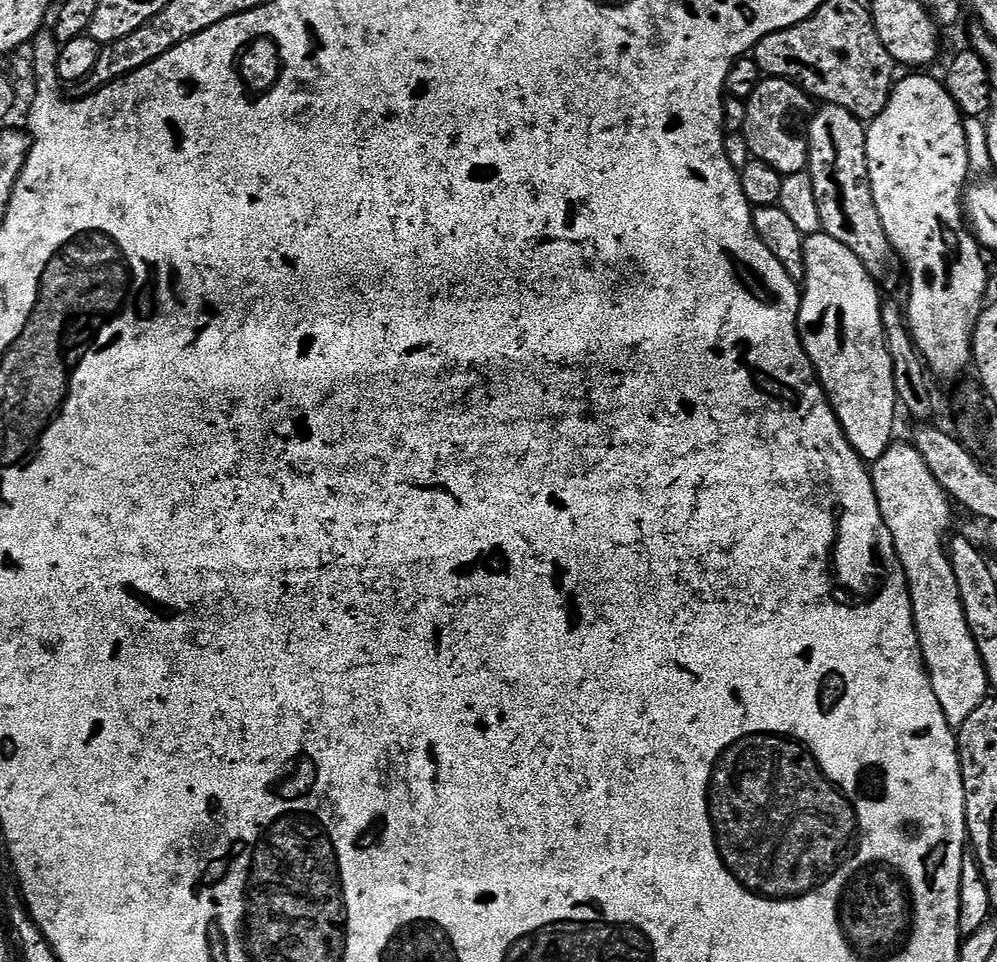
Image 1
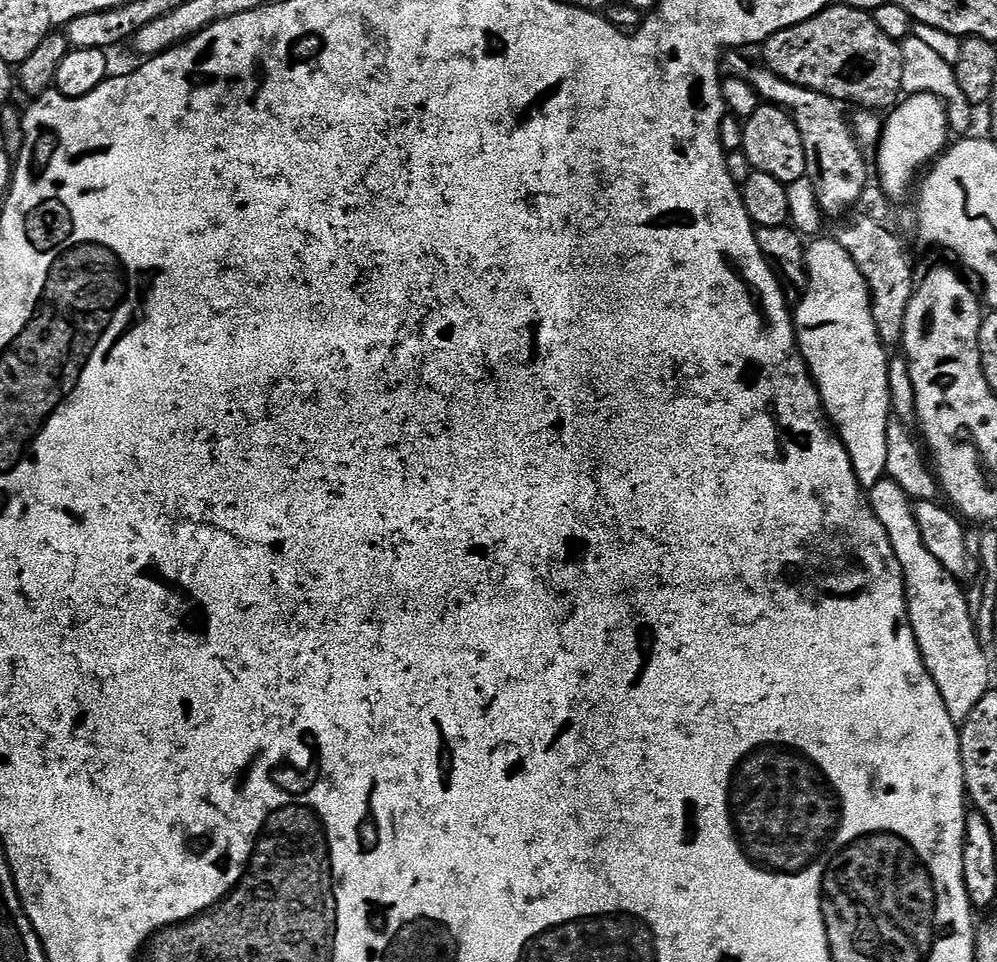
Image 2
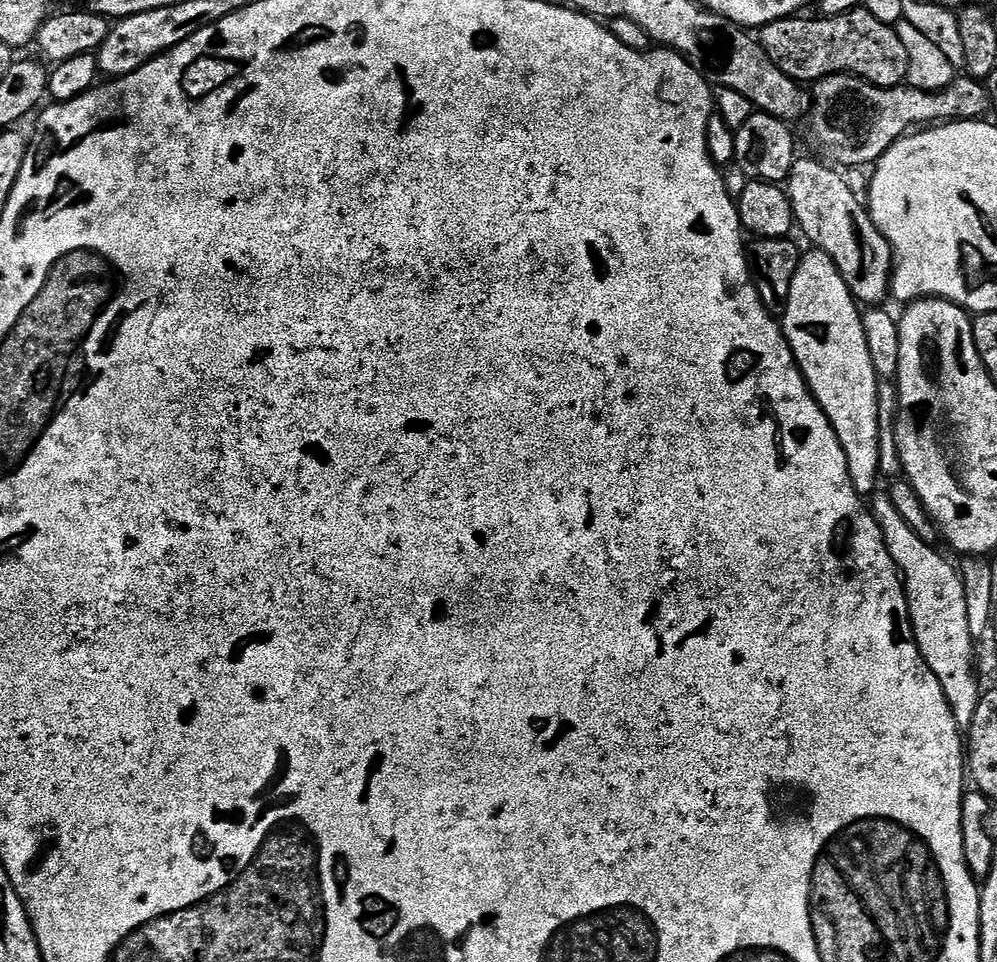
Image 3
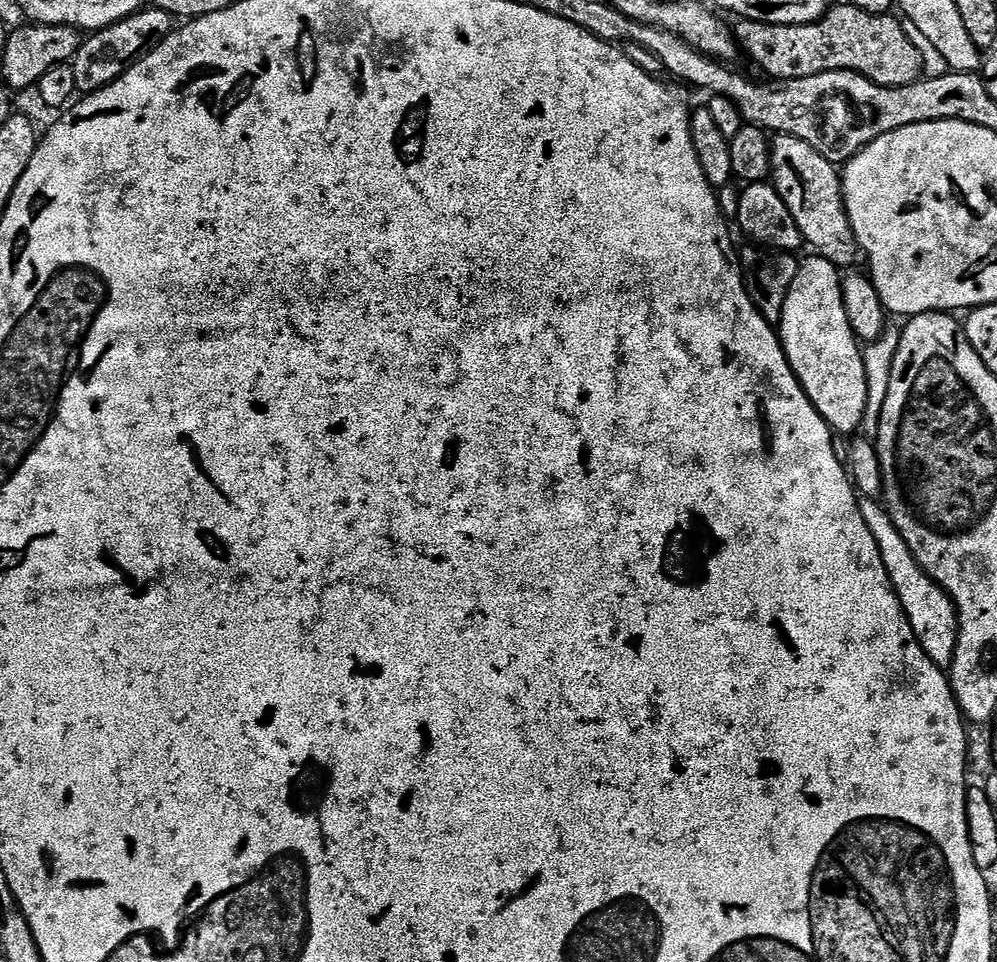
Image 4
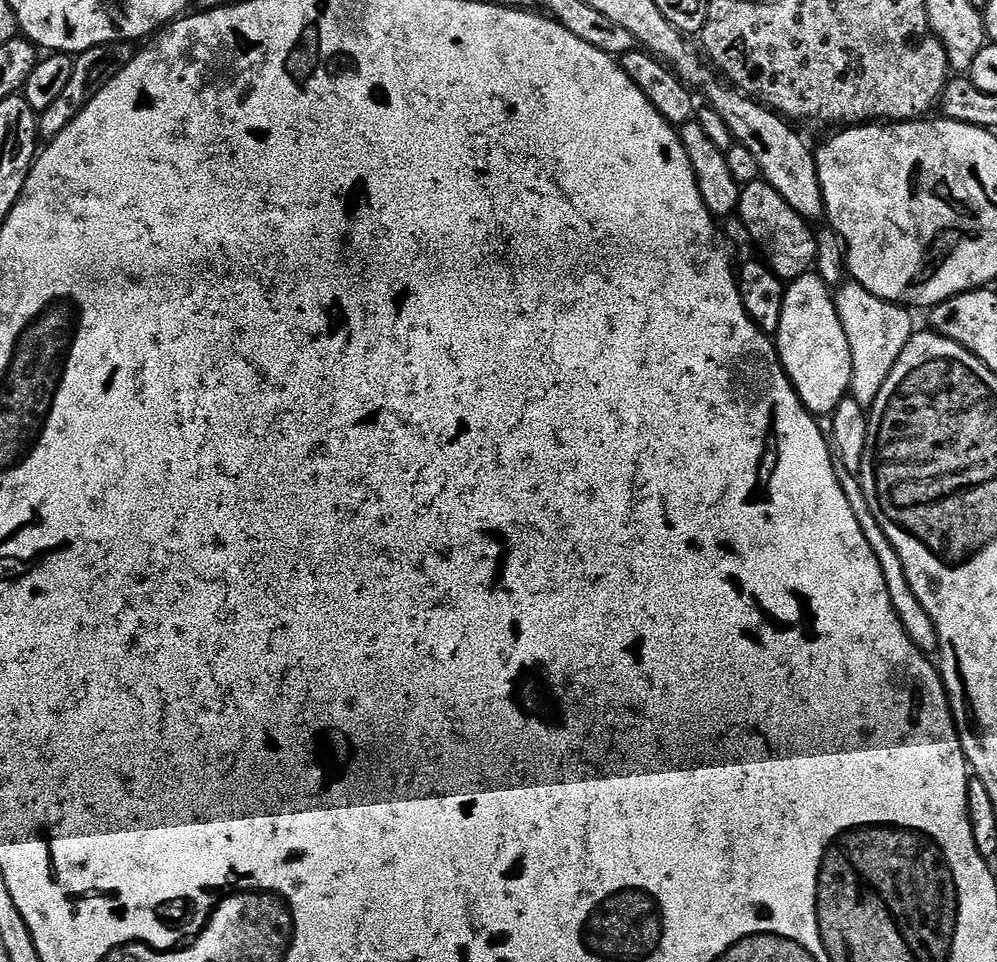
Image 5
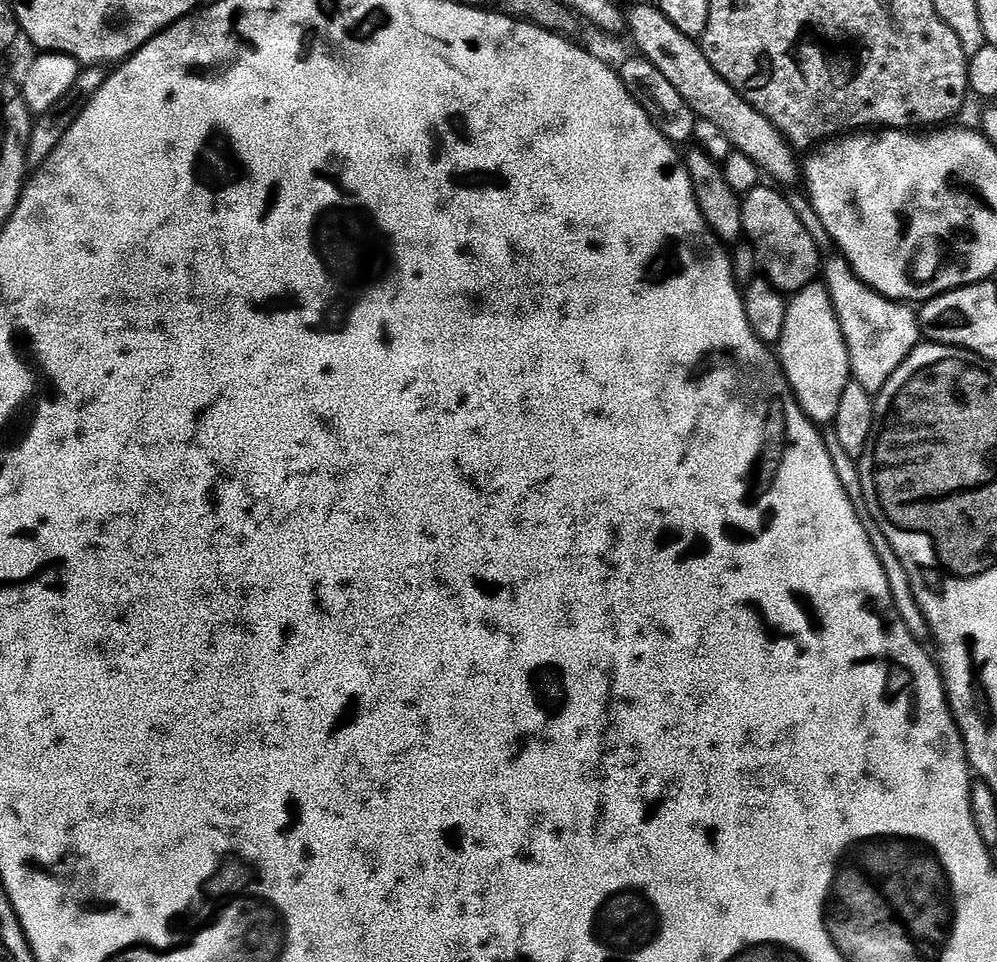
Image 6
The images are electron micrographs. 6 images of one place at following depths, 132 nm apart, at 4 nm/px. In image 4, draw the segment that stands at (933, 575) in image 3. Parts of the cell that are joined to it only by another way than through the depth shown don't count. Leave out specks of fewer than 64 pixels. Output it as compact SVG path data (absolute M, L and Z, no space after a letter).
M861 499L860 509L862 516L866 518L866 524L870 526L870 534L874 534L874 542L878 542L878 550L882 554L882 562L888 571L892 589L898 594L902 610L922 650L926 650L929 658L940 668L951 669L960 629L960 617L956 614L956 603L922 570L910 546L902 538L898 526L888 517L887 507L879 499Z

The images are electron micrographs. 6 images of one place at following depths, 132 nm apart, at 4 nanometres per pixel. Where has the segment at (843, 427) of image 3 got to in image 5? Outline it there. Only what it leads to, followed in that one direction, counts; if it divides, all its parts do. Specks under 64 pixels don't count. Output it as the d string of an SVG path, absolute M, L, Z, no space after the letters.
M815 271L799 276L785 287L782 322L778 331L774 333L774 343L777 352L780 353L780 363L784 365L784 372L791 378L805 408L820 418L835 413L836 407L846 399L852 387L851 348L842 322L839 321L833 289Z

